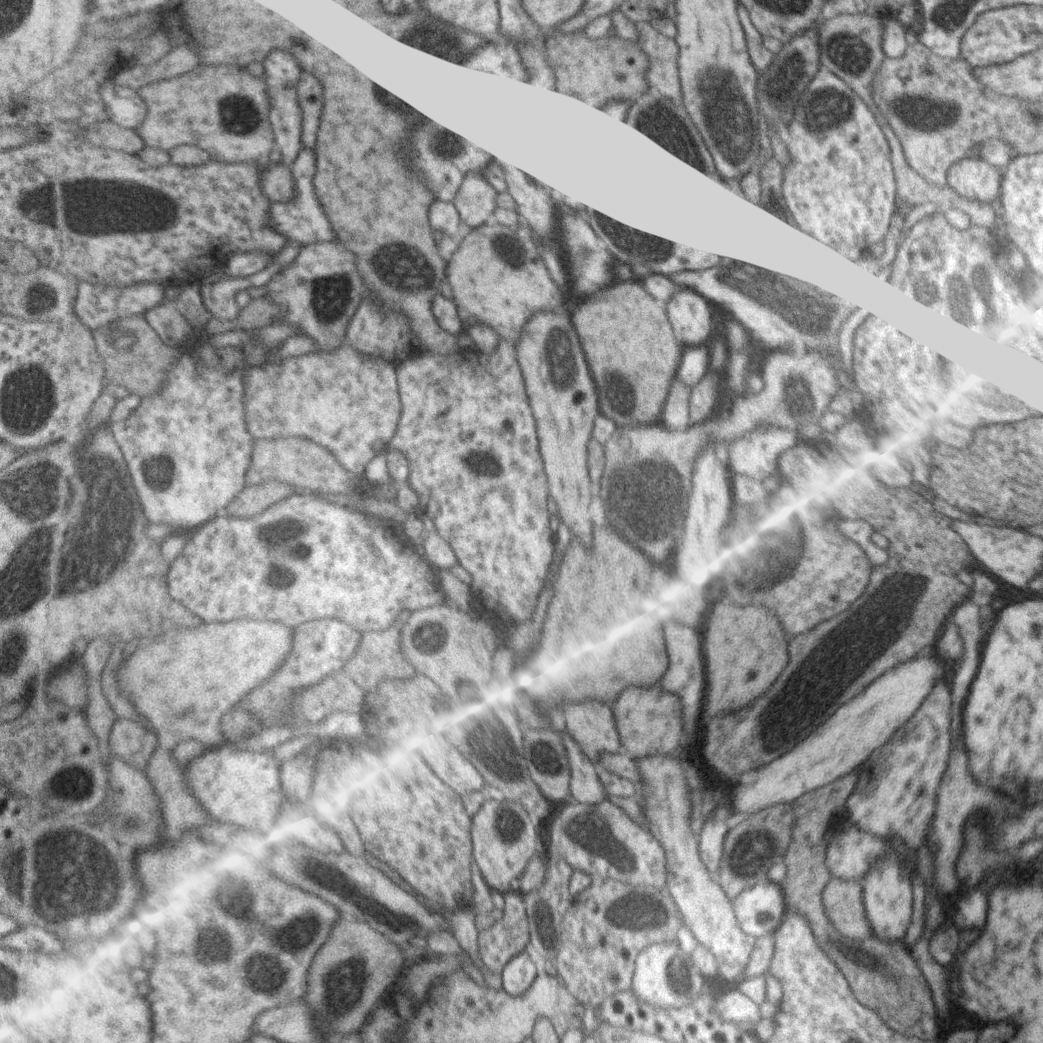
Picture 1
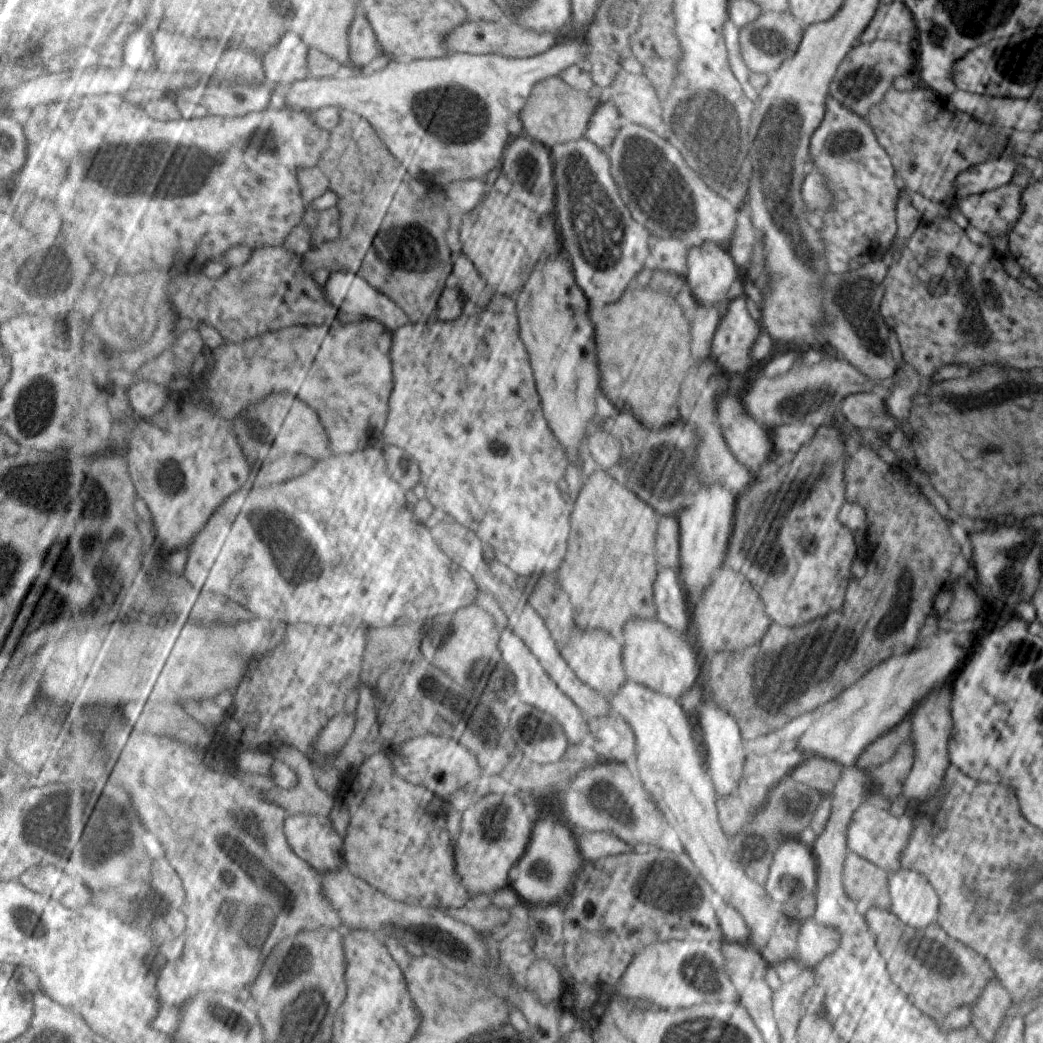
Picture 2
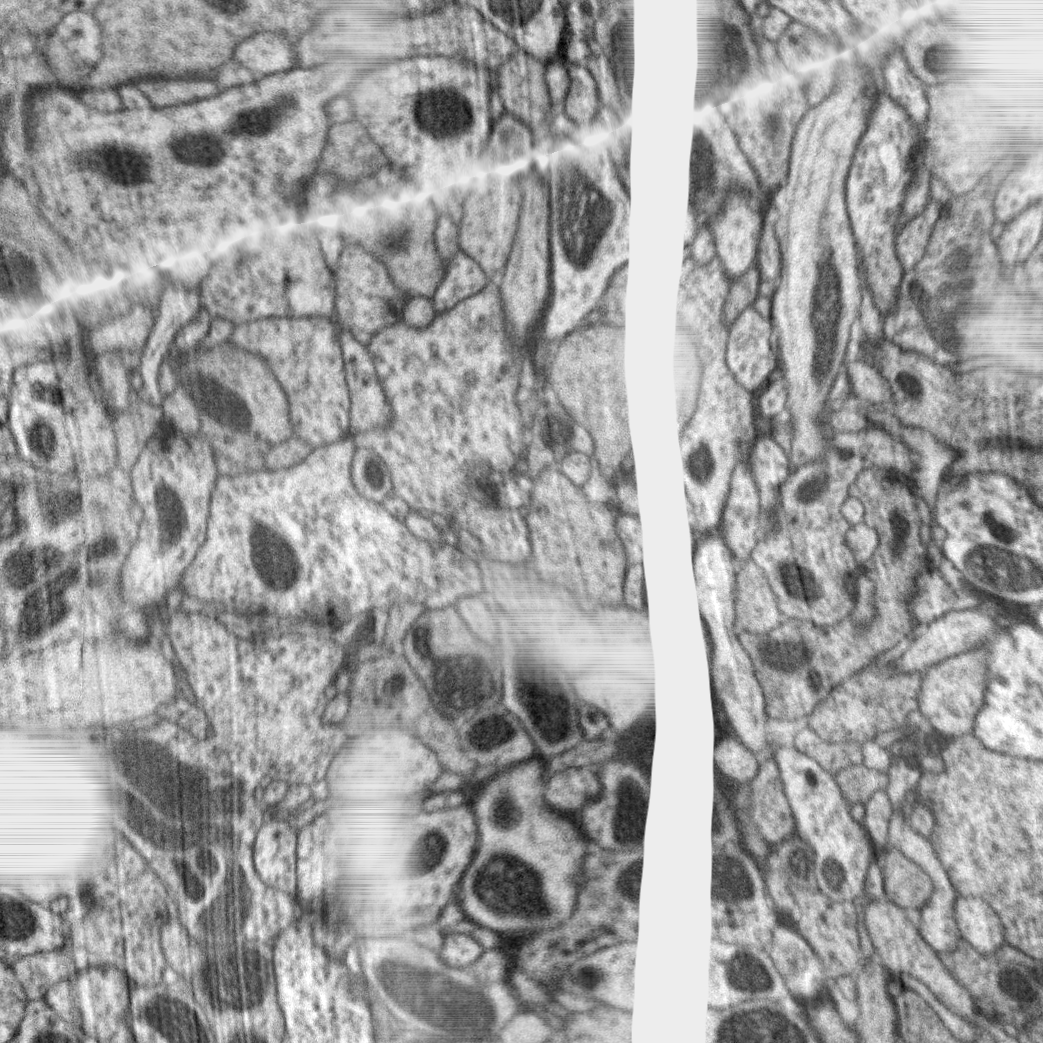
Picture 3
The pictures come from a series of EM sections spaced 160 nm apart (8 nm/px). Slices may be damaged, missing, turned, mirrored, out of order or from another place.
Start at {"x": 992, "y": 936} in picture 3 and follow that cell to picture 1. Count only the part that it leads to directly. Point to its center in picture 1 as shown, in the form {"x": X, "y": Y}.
{"x": 889, "y": 903}

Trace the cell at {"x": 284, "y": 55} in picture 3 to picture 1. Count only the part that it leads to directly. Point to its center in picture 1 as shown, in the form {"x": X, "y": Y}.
{"x": 284, "y": 72}

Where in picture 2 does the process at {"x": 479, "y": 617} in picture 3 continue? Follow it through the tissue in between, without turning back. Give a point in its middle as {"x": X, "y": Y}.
{"x": 537, "y": 687}

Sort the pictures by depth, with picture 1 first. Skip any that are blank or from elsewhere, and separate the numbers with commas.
1, 2, 3

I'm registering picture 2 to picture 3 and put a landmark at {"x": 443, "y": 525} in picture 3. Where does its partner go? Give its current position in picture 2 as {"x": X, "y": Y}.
{"x": 470, "y": 525}

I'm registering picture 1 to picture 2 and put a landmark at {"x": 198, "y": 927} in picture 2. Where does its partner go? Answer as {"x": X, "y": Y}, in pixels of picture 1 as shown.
{"x": 182, "y": 946}

